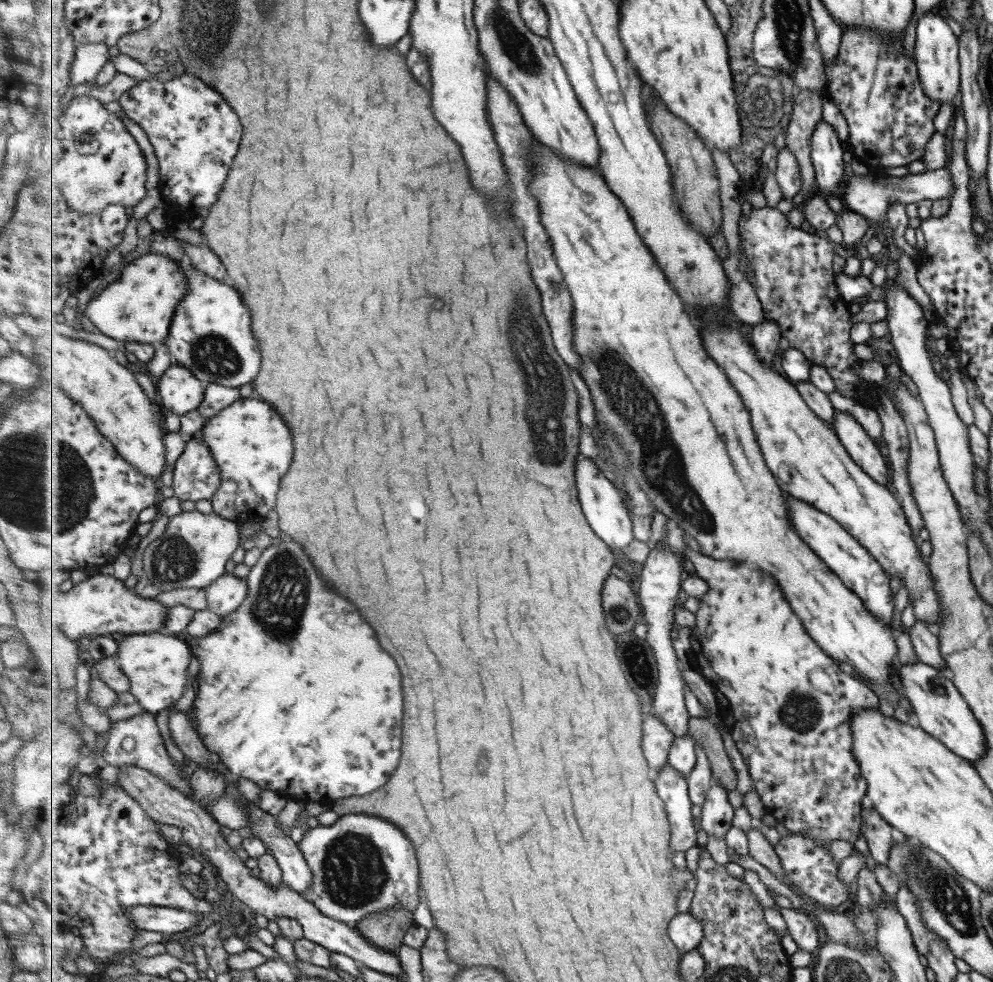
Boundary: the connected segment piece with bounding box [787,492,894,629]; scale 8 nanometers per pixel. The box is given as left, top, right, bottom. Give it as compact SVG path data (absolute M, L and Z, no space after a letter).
M788 495L790 502L789 518L794 521L794 526L798 528L798 534L806 540L813 550L821 557L822 562L829 566L829 569L838 575L838 578L852 588L863 600L874 615L886 623L886 627L892 629L892 590L890 590L891 578L886 571L878 564L874 556L857 539L853 537L836 519L832 519L828 514L817 510L817 507L801 498Z

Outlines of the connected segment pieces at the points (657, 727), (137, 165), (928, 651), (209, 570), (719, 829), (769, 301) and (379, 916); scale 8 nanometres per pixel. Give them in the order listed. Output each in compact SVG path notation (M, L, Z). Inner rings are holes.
M653 711L646 714L645 754L655 775L669 765L676 734Z
M82 91L72 101L72 104L63 111L58 133L61 139L49 139L47 146L42 146L41 156L38 162L34 162L29 170L29 177L38 181L41 185L59 186L64 191L66 199L72 209L82 213L82 215L92 215L92 213L102 213L110 205L124 205L125 207L138 206L146 194L149 193L148 184L148 160L140 148L140 142L132 136L132 132L126 128L124 120L110 112L101 99ZM84 134L98 138L100 147L94 154L84 155L78 152L78 138Z
M922 620L909 628L909 635L916 651L919 662L933 666L943 673L947 673L946 661L940 655L939 640L936 633L929 629Z
M200 511L182 512L170 518L170 524L164 536L152 541L143 553L144 574L158 586L162 592L172 592L178 588L202 588L206 589L214 581L227 574L226 566L238 546L243 545L240 539L240 525L214 511L211 514L204 514Z
M715 781L703 806L703 817L699 824L702 835L726 839L732 830L735 814L736 808L730 803L728 791Z
M776 207L743 212L740 232L742 247L747 249L753 262L750 280L764 304L767 318L780 322L782 336L788 338L791 347L802 350L812 365L822 366L829 372L842 396L863 401L875 409L884 394L879 385L873 386L855 372L863 360L854 353L848 304L844 297L838 296L839 290L834 286L834 246L826 238L812 236L808 227L794 226L789 215Z
M402 907L402 909L374 913L366 917L358 928L380 949L396 953L404 945L404 938L414 925L414 913Z

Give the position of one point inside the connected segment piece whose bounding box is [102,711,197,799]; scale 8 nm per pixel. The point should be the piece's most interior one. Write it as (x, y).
(139, 742)

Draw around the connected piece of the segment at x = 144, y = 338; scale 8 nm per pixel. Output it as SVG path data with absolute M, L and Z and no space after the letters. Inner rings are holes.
M150 252L126 266L120 277L99 292L91 302L84 303L82 309L100 332L114 339L123 340L125 344L130 341L156 345L165 342L169 338L178 306L191 292L189 275L185 271L183 260L185 259L170 258L168 254Z

